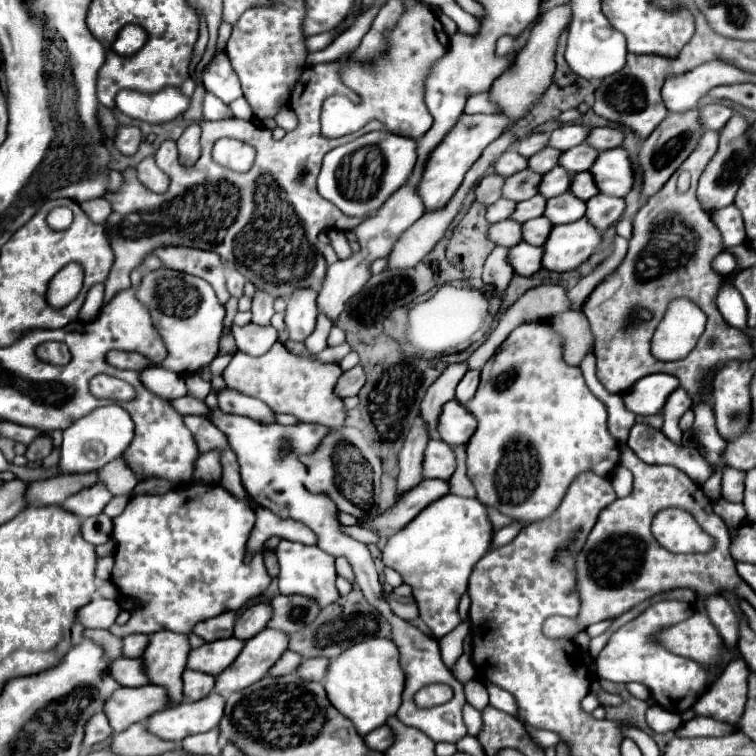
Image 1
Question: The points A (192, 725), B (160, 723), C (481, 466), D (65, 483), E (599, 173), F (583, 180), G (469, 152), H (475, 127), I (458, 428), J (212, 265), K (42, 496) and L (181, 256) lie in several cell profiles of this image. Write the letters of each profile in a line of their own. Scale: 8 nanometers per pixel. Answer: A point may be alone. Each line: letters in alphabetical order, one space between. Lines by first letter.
A B
C
D K
E
F
G H
I
J L

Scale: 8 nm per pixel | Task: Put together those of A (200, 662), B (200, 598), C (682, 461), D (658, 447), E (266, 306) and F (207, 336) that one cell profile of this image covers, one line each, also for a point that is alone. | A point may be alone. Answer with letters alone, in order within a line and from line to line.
A
B
C D
E
F

